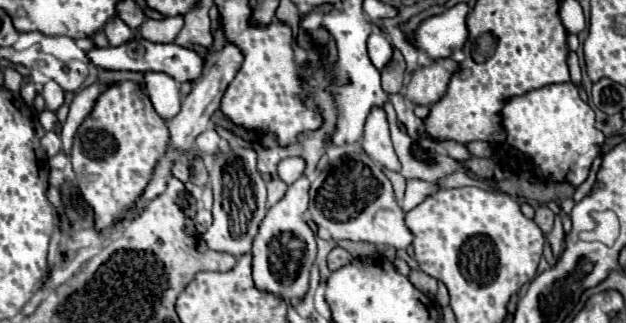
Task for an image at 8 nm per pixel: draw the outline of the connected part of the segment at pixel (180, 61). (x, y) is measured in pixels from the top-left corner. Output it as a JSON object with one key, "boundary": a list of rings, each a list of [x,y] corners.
{"boundary":[[[144,38],[130,40],[116,48],[112,48],[112,46],[92,48],[86,52],[86,58],[100,70],[130,70],[130,72],[150,72],[152,70],[152,72],[164,72],[178,82],[194,82],[204,68],[202,56],[198,56],[194,50],[178,46],[178,44],[154,44]]]}

